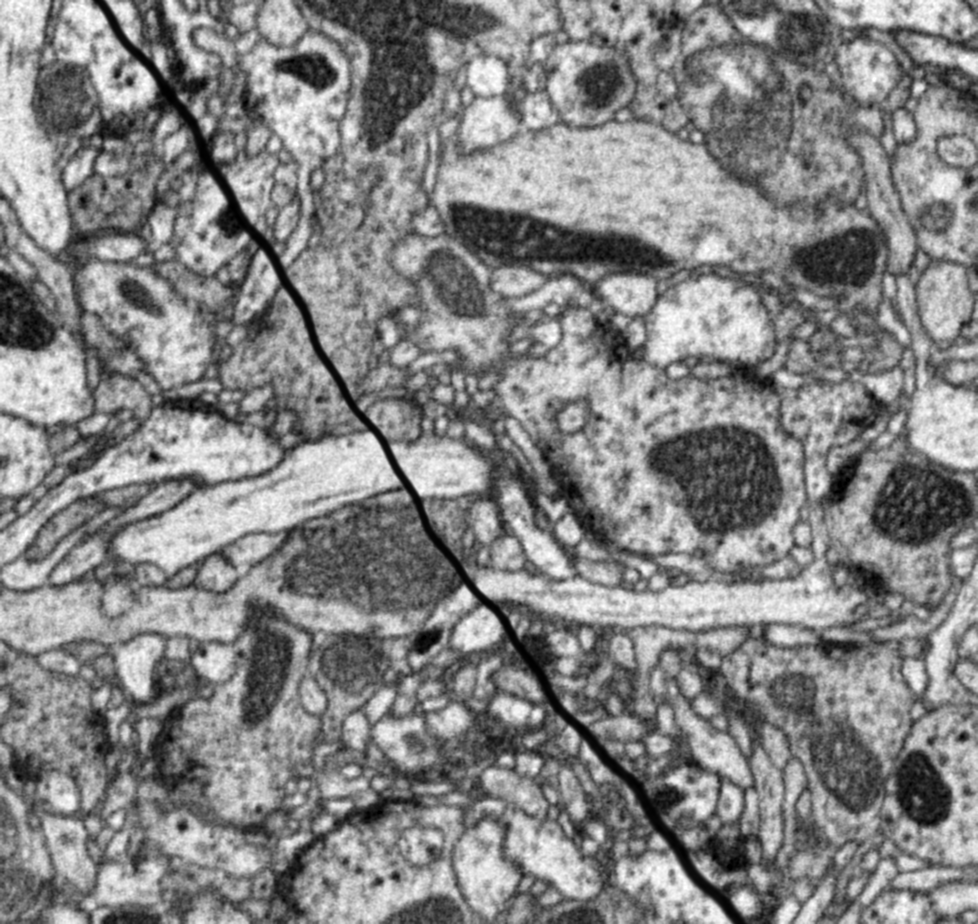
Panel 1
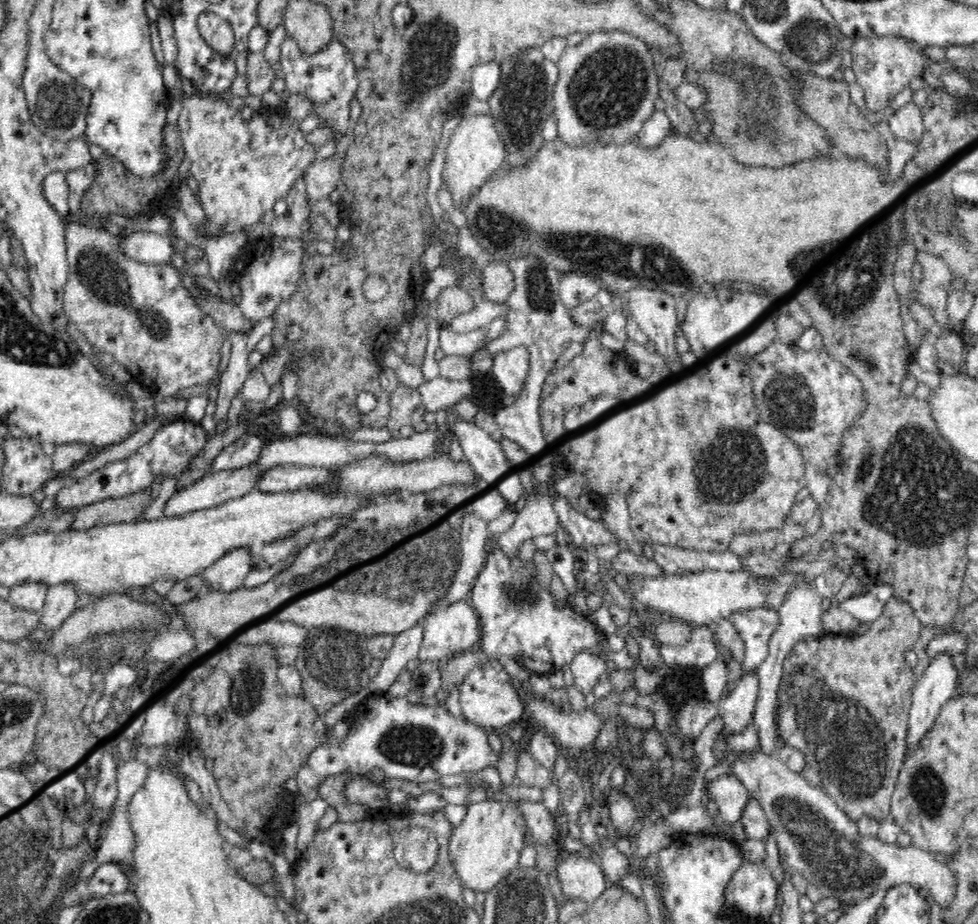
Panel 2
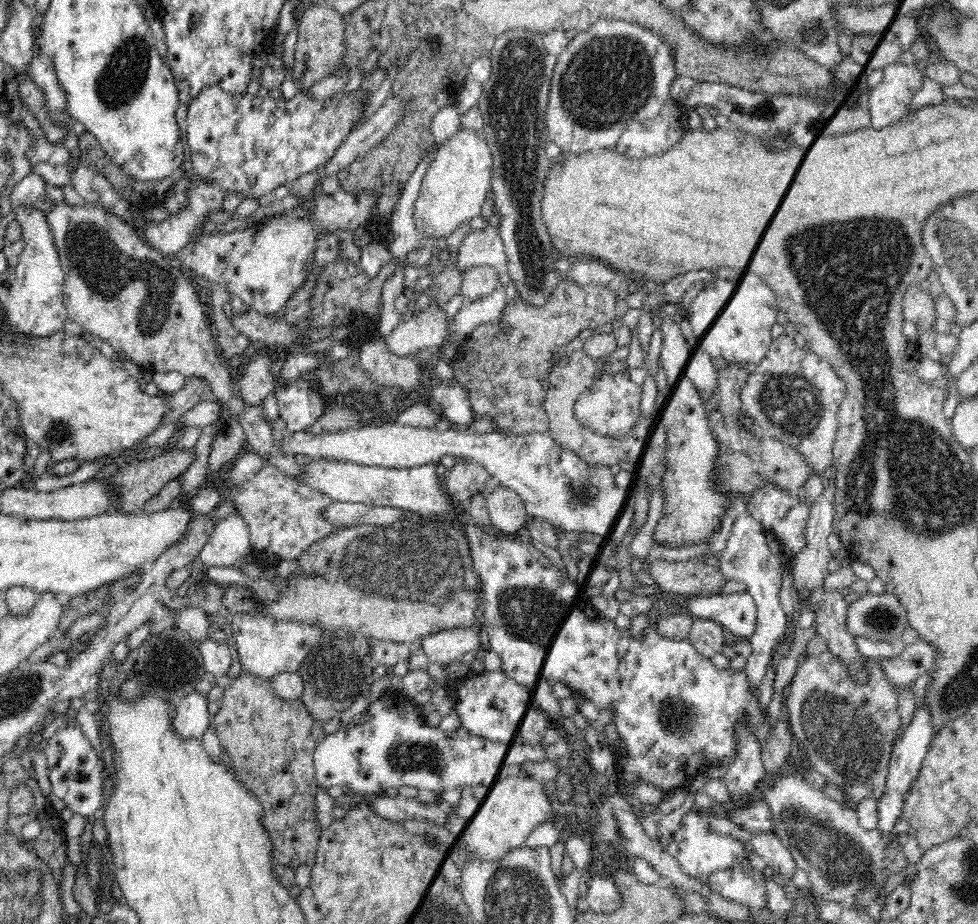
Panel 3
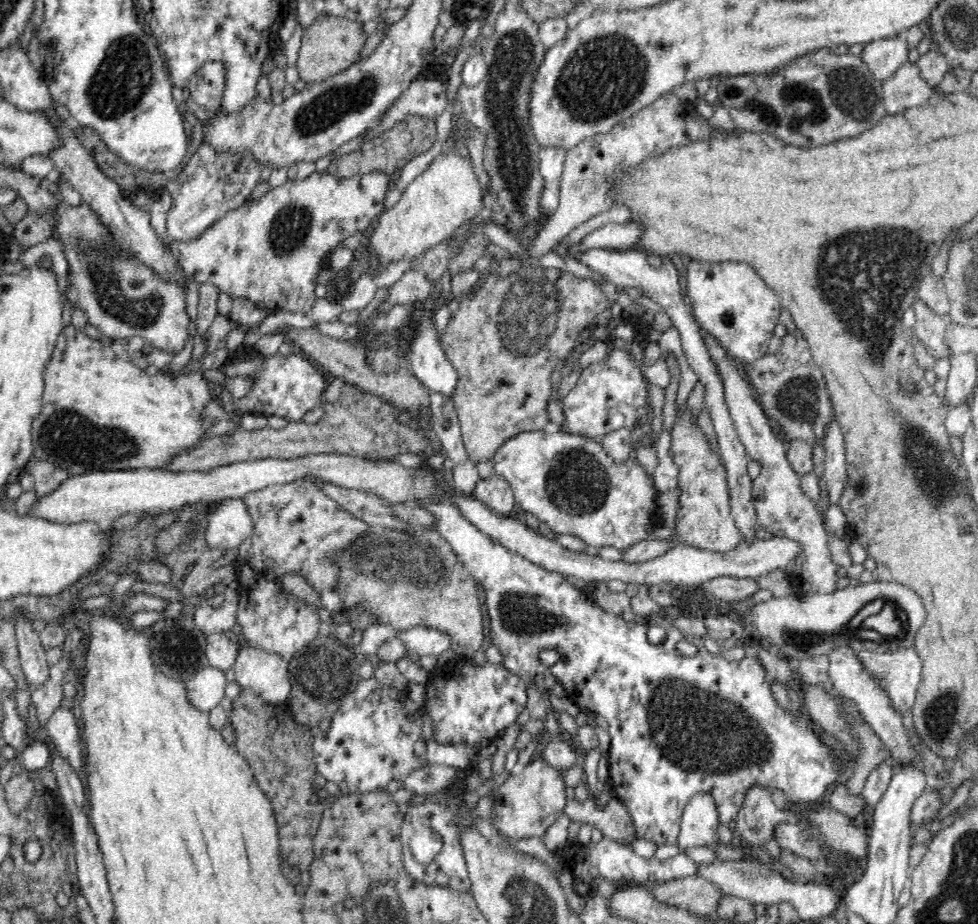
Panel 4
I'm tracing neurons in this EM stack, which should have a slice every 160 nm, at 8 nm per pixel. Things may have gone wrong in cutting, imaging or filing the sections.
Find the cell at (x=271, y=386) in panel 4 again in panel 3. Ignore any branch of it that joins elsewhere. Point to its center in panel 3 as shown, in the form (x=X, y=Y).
(x=300, y=404)

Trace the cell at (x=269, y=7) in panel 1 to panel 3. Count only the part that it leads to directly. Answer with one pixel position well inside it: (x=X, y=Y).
(x=321, y=41)

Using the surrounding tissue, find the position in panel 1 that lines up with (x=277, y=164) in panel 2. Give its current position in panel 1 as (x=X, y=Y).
(x=262, y=168)

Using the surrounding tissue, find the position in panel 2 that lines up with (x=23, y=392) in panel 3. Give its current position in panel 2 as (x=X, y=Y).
(x=27, y=399)

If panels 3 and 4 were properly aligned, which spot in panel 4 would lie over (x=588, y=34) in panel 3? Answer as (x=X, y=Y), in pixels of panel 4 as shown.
(x=584, y=32)

